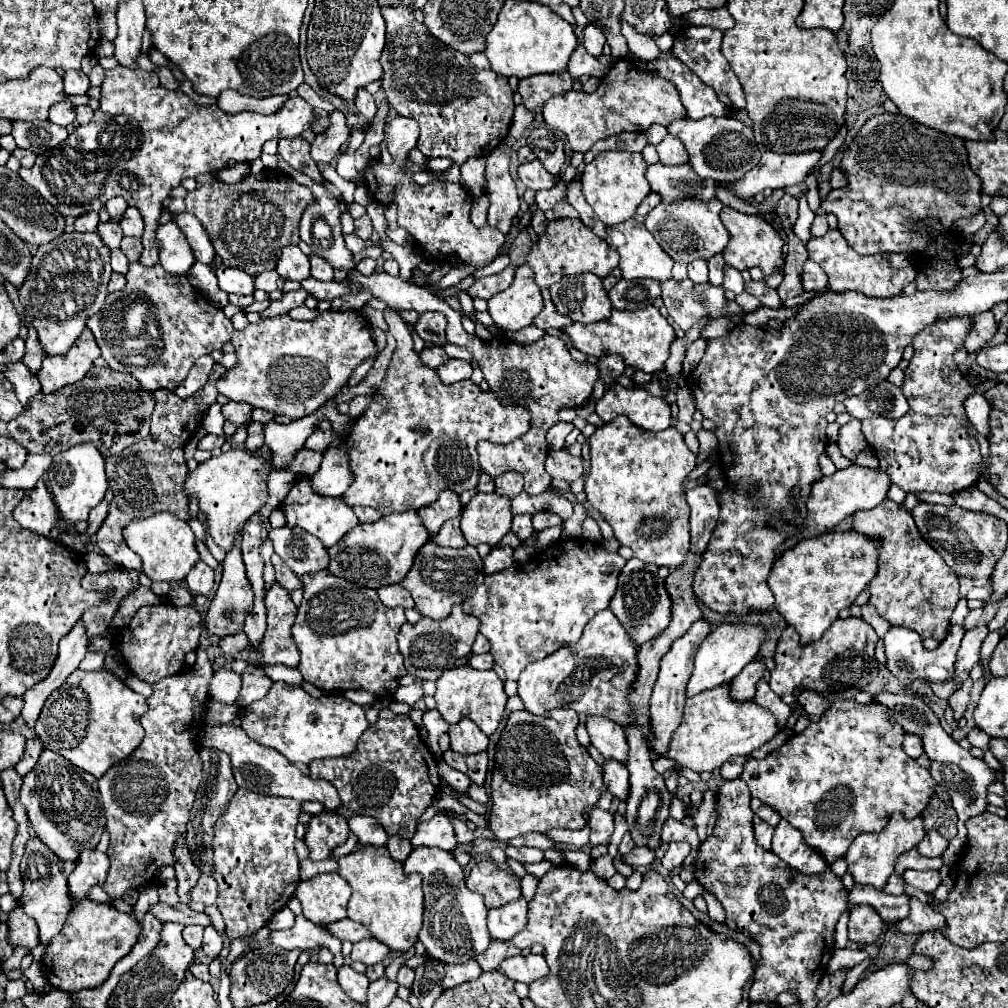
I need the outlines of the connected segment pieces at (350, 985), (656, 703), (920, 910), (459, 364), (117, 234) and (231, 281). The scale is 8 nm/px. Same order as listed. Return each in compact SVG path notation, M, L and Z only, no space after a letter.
M342 964L342 966L338 968L338 984L340 984L340 988L342 988L352 1000L366 1004L364 996L366 996L366 990L368 990L370 980L368 980L364 974L358 974L358 972L354 972L348 964Z
M698 618L690 630L680 636L672 648L668 650L668 654L662 658L660 664L660 674L658 680L654 684L652 696L650 696L650 724L652 724L652 732L654 732L654 752L658 756L662 756L668 750L668 740L672 738L672 732L678 728L680 720L682 720L682 712L684 712L684 702L686 702L686 686L688 686L688 678L692 676L692 664L694 664L694 654L696 648L702 644L702 640L712 632L712 624L706 618Z
M910 898L910 914L892 924L892 928L904 934L922 934L928 930L940 930L942 926L944 926L944 916L936 912L932 906L920 902L918 898Z
M448 360L448 364L442 364L436 372L444 384L454 384L468 380L472 376L472 366L466 360Z
M108 220L108 222L100 222L98 228L96 228L98 236L104 240L104 244L110 248L110 250L116 250L120 246L120 240L122 240L122 228L116 220Z
M218 264L216 278L218 278L218 286L228 294L252 294L254 292L252 288L254 276L240 272L240 268L228 268L224 264Z

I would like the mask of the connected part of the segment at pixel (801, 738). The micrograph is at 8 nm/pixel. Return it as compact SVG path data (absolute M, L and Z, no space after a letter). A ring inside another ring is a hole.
M838 700L834 702L818 722L810 722L808 728L802 732L802 734L794 734L792 738L788 738L784 742L782 748L770 752L766 758L762 760L756 760L756 758L750 758L746 764L744 764L744 772L742 772L742 780L748 784L750 792L754 798L758 800L764 800L768 806L776 808L780 812L780 816L784 820L788 820L790 824L794 824L802 834L804 834L804 840L808 846L812 846L814 850L818 850L826 862L830 864L832 860L836 860L838 856L844 856L850 842L860 834L860 832L880 832L880 828L884 828L886 824L886 816L890 816L892 812L902 812L904 816L918 816L926 804L930 802L930 798L934 796L934 788L936 788L936 782L932 780L932 774L928 768L922 768L914 758L910 758L904 750L902 750L902 740L904 740L904 728L900 724L896 724L892 718L890 718L890 710L880 704L880 702L870 702L870 704L860 704L856 700Z

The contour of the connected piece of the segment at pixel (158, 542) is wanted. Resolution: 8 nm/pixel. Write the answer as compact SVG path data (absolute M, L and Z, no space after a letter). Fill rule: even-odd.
M154 514L152 518L134 520L124 528L126 544L142 558L142 572L152 582L184 582L188 572L200 560L196 550L196 538L186 520L180 520L172 514Z

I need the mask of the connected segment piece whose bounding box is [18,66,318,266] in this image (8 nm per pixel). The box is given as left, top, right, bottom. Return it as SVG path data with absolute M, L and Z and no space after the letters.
M118 66L114 70L106 70L106 78L102 82L100 108L94 112L94 118L86 126L78 126L62 144L66 150L50 148L38 154L34 168L20 168L18 174L24 182L34 186L44 200L48 200L58 212L64 216L80 216L86 212L98 212L106 200L112 196L122 196L130 206L138 208L144 218L144 234L142 246L144 252L140 260L146 266L158 262L156 248L156 230L160 218L160 206L164 198L172 192L172 188L180 186L180 182L188 176L196 178L208 172L220 172L228 160L250 162L260 156L262 144L270 138L296 138L302 132L310 130L318 120L314 108L300 96L290 98L286 106L270 116L256 112L238 112L226 114L218 106L196 106L182 90L166 90L154 72L146 72L140 68L124 68Z

